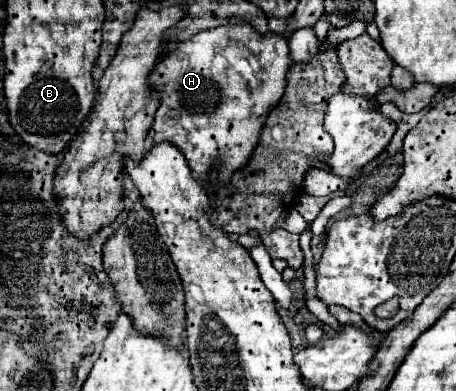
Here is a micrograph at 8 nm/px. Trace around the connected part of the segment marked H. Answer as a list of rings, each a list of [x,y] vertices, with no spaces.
[[[226,22],[222,26],[202,30],[190,36],[184,42],[178,42],[176,48],[164,56],[164,60],[154,68],[150,82],[160,92],[160,106],[154,116],[154,142],[168,140],[176,144],[190,168],[192,174],[204,182],[208,188],[208,170],[220,160],[220,184],[226,184],[226,178],[234,174],[234,170],[248,162],[250,150],[254,150],[258,142],[258,134],[262,130],[262,122],[266,122],[266,114],[280,102],[286,88],[286,74],[292,66],[288,38],[284,34],[266,32],[260,34],[248,22]]]

